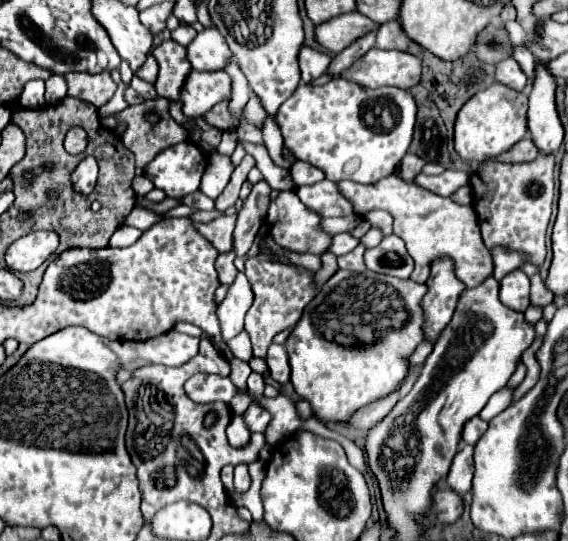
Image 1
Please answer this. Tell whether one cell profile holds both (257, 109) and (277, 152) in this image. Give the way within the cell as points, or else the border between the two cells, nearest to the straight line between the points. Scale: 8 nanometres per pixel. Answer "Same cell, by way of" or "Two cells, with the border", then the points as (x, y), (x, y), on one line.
Two cells, with the border (262, 130), (268, 115)

